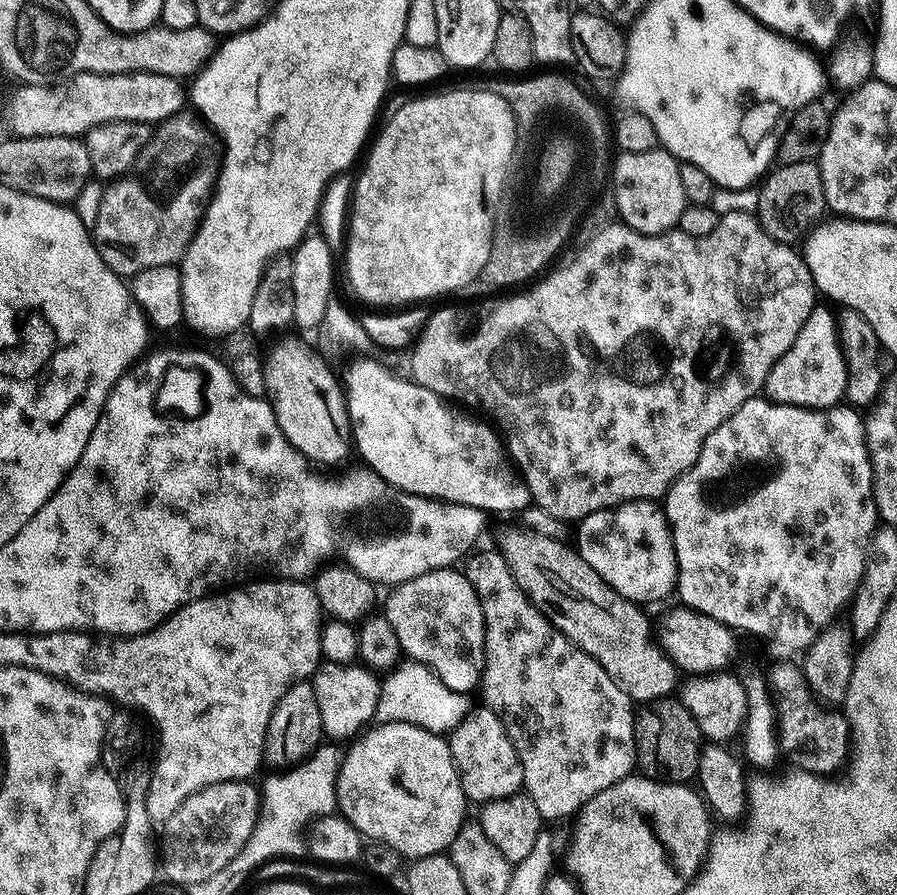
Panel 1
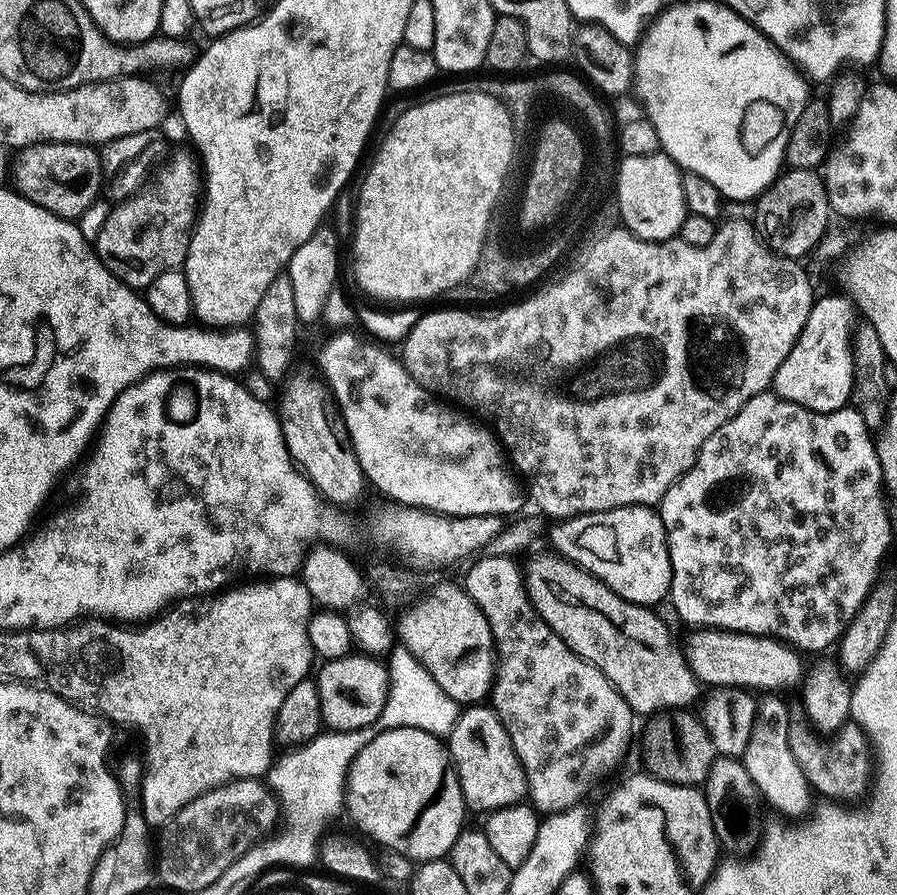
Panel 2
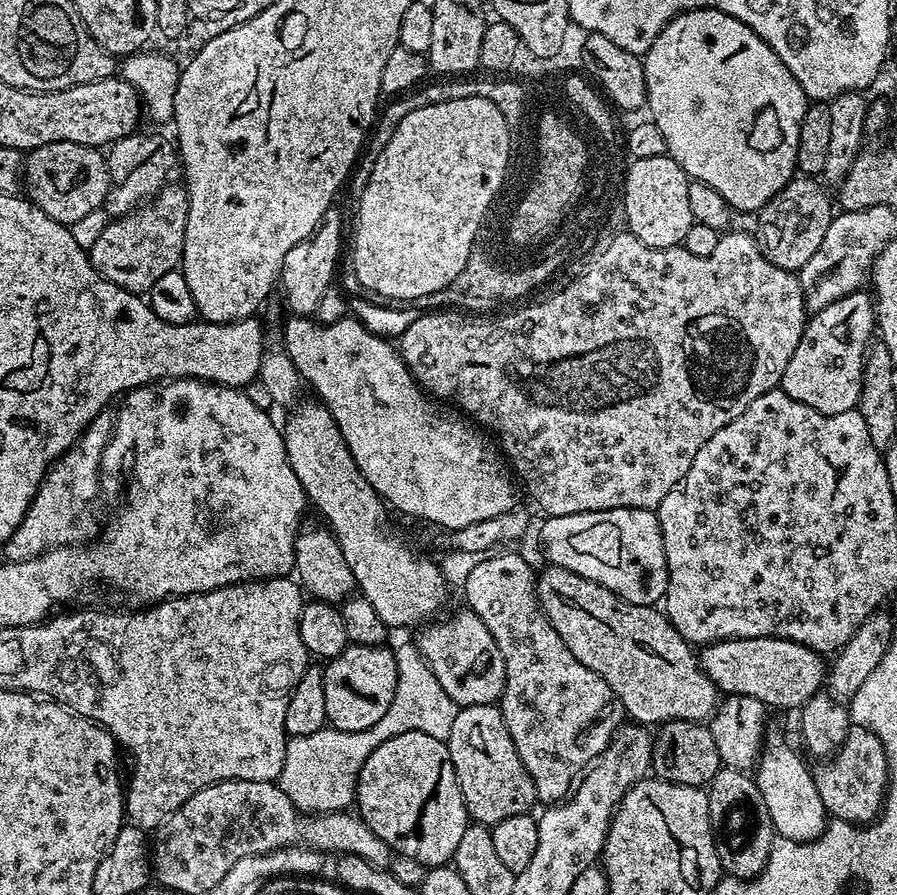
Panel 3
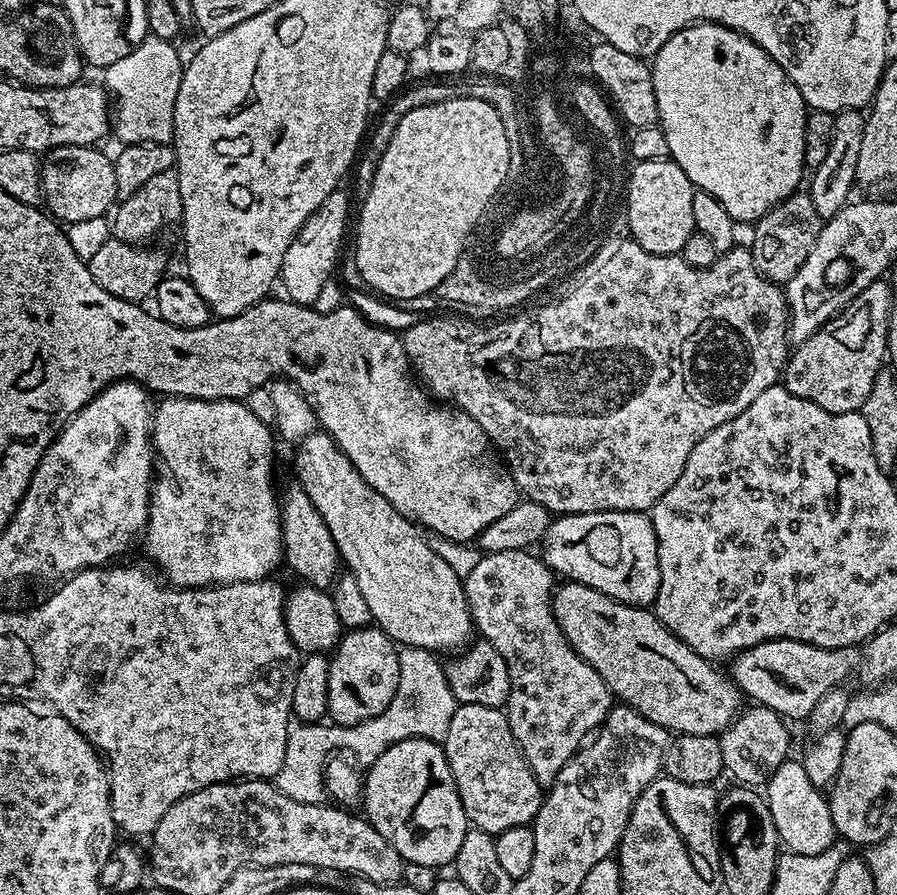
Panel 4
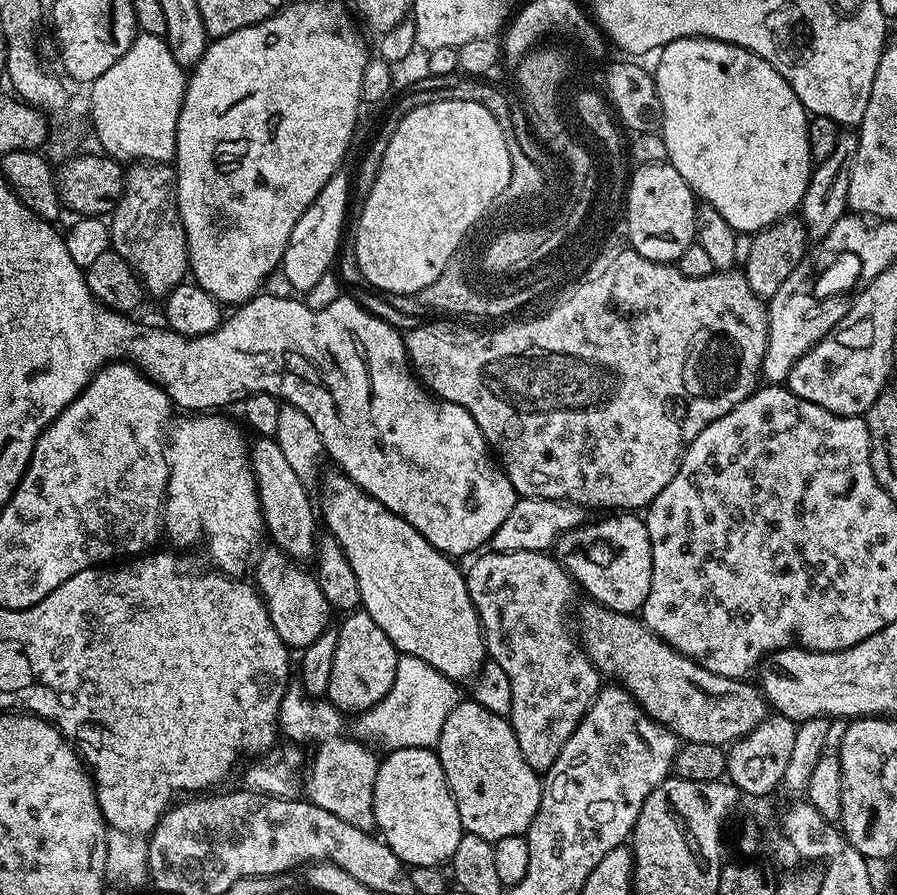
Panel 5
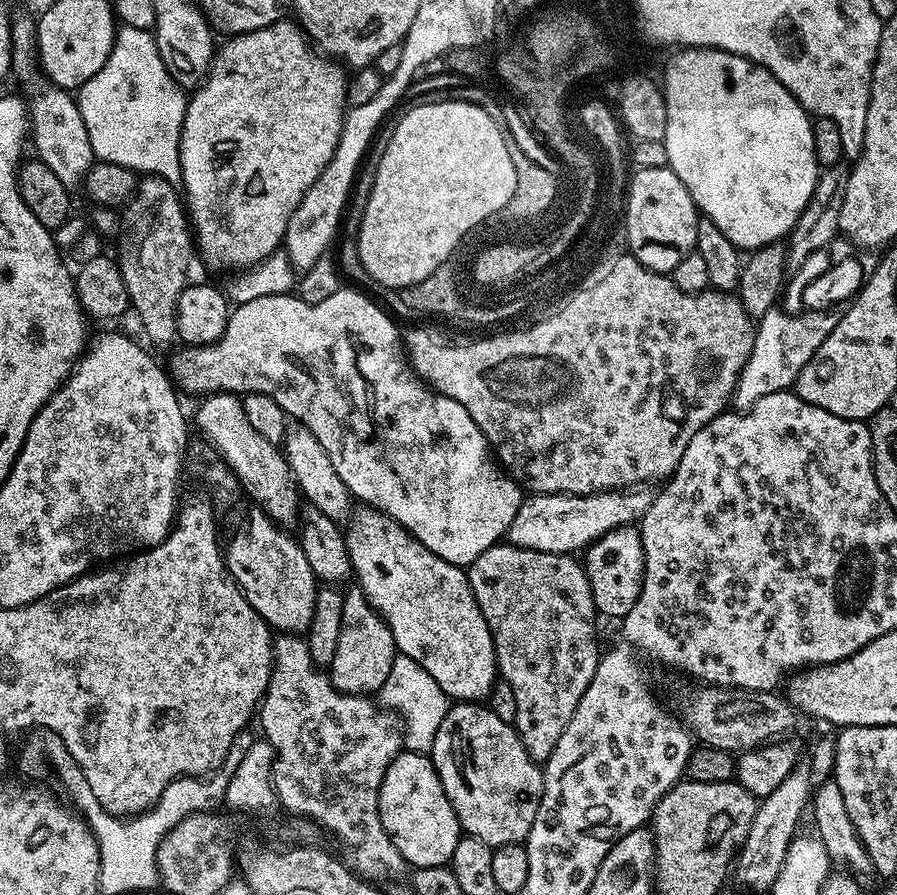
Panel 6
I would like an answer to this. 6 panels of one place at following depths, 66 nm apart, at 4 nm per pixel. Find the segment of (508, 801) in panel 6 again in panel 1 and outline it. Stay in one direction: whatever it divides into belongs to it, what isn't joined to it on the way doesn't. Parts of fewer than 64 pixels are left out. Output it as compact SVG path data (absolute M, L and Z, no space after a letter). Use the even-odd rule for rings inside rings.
M473 707L468 717L450 733L452 757L460 785L469 801L487 802L506 796L515 796L524 787L522 762L506 734L499 718L489 708Z

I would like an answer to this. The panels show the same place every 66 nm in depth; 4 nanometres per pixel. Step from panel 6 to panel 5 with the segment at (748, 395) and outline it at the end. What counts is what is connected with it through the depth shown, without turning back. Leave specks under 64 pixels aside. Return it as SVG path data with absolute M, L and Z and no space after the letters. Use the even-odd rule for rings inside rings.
M806 262L799 264L794 273L778 286L777 293L769 297L766 306L768 340L761 375L765 381L772 384L782 384L787 381L789 372L798 358L812 349L849 313L853 302L853 297L848 294L834 295L822 300L815 297L809 282L812 276L809 266L810 264Z

